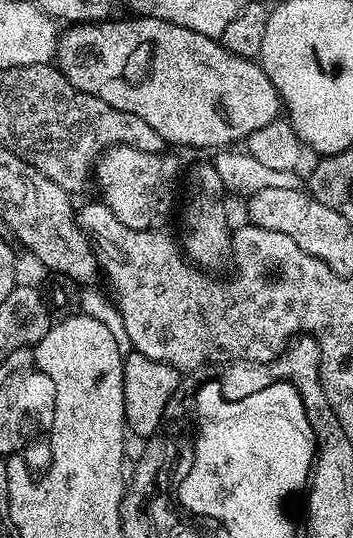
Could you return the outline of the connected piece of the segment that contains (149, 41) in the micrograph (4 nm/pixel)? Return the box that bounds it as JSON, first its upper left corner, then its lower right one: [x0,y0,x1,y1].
[54,17,281,149]

